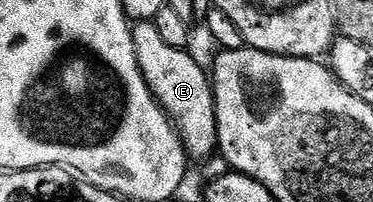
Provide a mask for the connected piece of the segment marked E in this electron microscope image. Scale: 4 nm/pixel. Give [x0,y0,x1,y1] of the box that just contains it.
[132,22,218,161]

